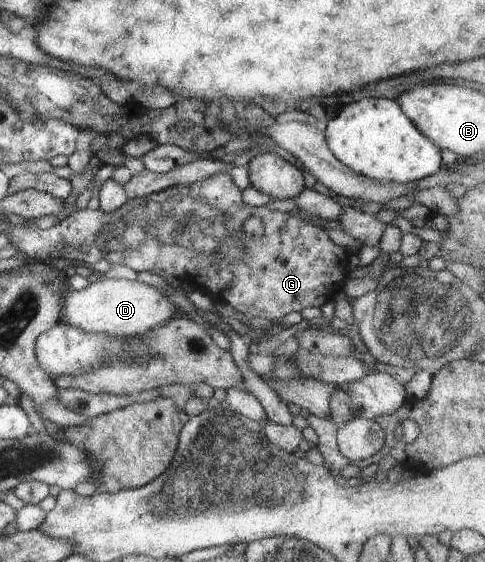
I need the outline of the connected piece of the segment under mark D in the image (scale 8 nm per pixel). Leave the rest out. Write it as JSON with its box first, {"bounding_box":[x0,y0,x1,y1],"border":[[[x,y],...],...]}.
{"bounding_box":[57,276,176,337],"border":[[[102,276],[85,288],[72,289],[64,296],[64,300],[59,302],[57,323],[89,333],[132,337],[163,324],[174,314],[176,306],[156,286],[127,279],[106,279]]]}

